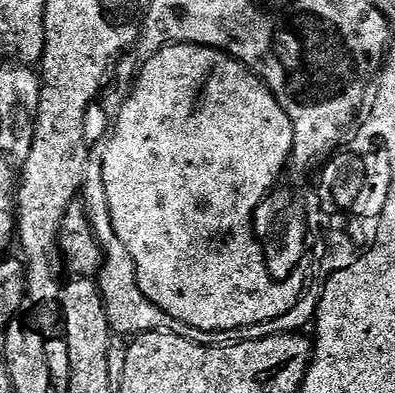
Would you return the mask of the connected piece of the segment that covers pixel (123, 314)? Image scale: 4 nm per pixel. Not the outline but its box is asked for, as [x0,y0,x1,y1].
[82,152,320,345]

